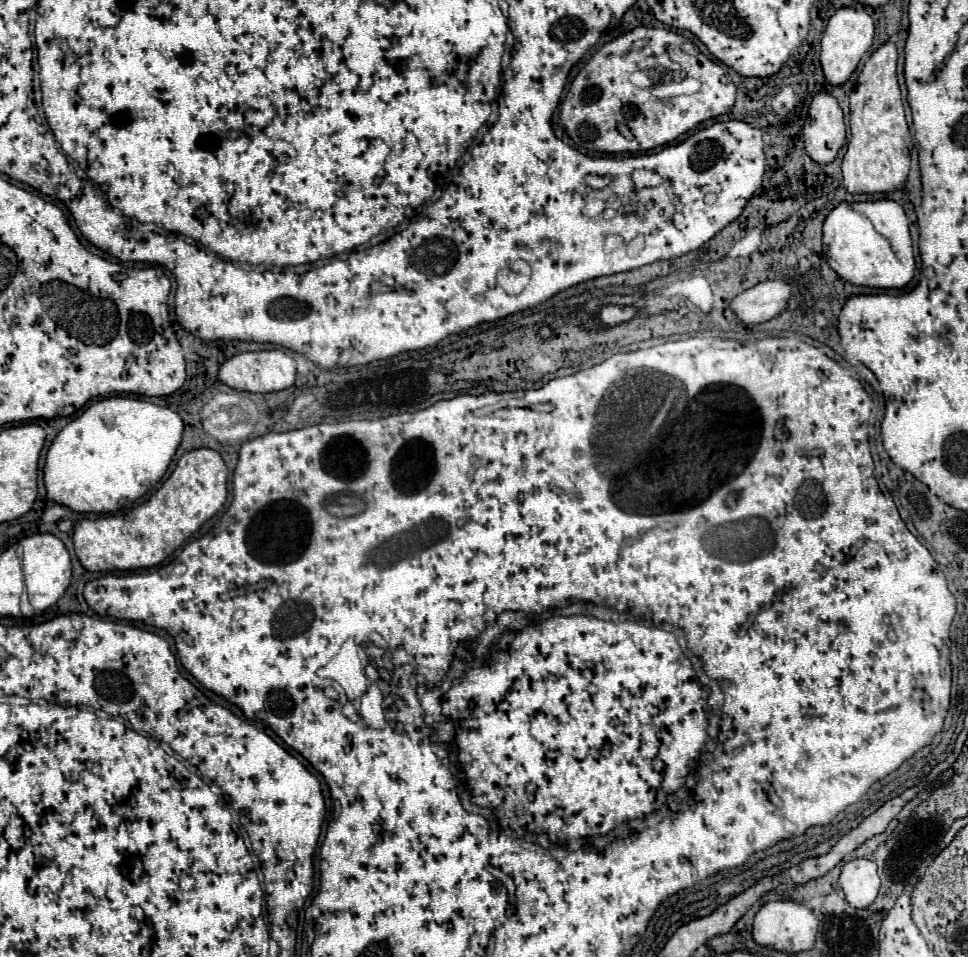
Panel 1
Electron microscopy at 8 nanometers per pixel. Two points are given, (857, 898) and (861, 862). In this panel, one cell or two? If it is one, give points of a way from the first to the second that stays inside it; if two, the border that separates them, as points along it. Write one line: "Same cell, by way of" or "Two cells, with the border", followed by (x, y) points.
Same cell, by way of (859, 874)

